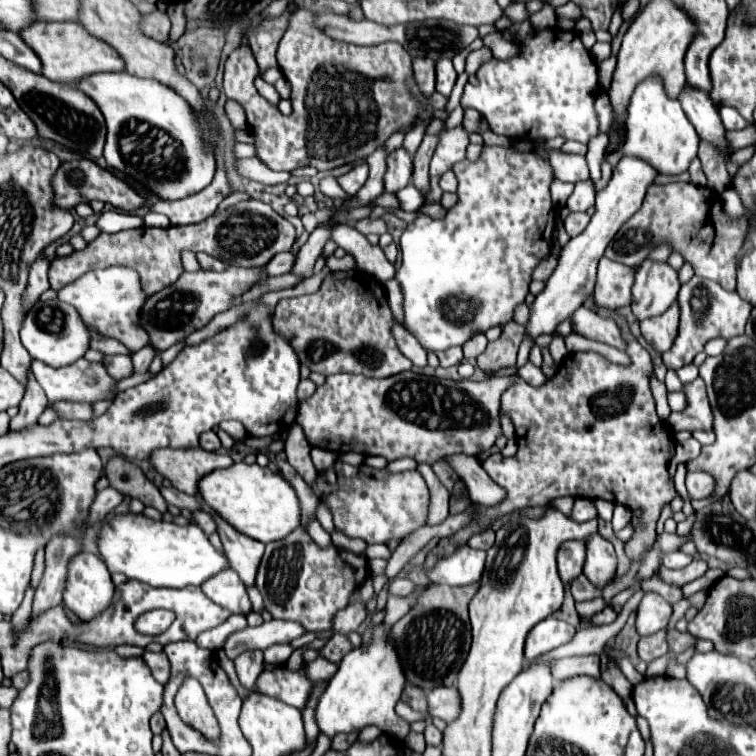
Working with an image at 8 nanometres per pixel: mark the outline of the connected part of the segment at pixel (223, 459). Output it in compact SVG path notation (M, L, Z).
M185 448L185 450L153 450L149 456L151 466L163 478L167 478L173 488L185 494L197 494L197 482L217 470L233 464L229 454L207 452L203 448Z

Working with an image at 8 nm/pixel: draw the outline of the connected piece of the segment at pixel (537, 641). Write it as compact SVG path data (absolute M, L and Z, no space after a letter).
M553 616L541 620L541 624L537 624L525 640L525 660L533 660L549 650L555 650L567 642L571 642L571 638L575 636L575 628L569 626L563 620L557 620Z

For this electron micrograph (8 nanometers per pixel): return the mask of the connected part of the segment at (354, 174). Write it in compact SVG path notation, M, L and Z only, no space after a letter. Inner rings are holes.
M357 164L351 172L347 172L345 176L339 176L337 182L349 196L353 196L365 184L367 176L369 176L369 166L367 164Z

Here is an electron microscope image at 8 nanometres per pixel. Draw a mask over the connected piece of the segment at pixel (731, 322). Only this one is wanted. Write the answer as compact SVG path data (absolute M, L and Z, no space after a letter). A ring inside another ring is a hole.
M693 276L687 284L681 286L677 304L679 304L679 310L681 310L679 334L677 334L677 340L675 340L673 348L663 354L663 364L671 370L677 370L685 364L691 364L693 356L703 352L703 346L713 338L733 338L733 336L743 334L745 322L747 322L749 312L753 308L749 302L739 298L737 292L727 292L717 282L705 280L705 278L699 278L699 276ZM693 298L701 300L699 310L693 310L693 306L691 306Z

